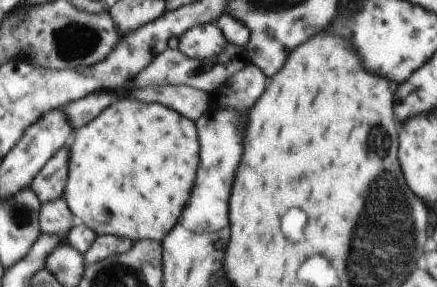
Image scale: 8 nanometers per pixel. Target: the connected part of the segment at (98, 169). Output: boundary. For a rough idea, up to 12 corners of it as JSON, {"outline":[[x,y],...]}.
{"outline":[[121,98],[73,130],[62,194],[98,235],[163,240],[191,119]]}

